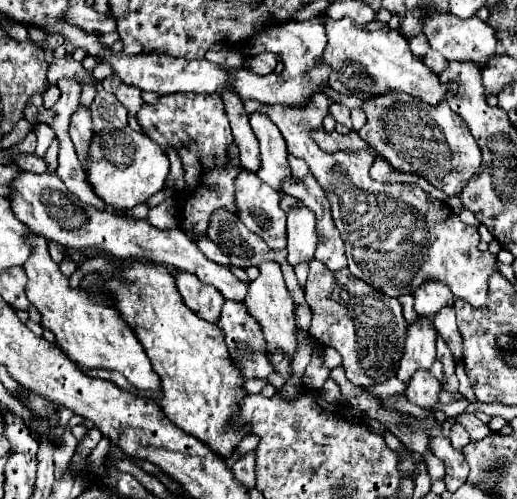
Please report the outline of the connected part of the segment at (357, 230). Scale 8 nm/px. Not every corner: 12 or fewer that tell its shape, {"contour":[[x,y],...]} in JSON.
{"contour":[[245,100],[331,203],[351,275],[389,297],[427,281],[483,307],[499,269],[479,231],[371,149],[325,153],[307,107]]}

